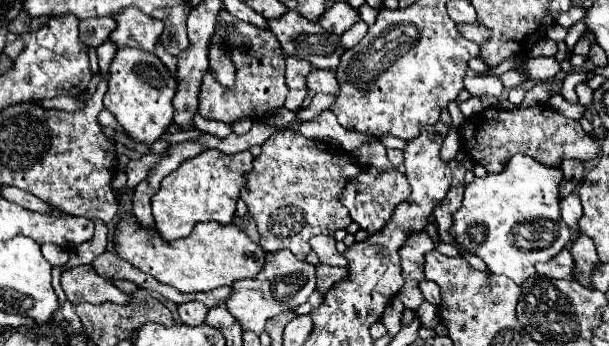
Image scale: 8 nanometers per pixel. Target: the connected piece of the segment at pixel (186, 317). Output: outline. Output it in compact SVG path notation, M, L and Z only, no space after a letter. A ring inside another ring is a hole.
M193 301L193 303L181 303L177 305L177 313L181 317L181 321L189 327L199 327L205 325L205 317L207 317L207 307Z

